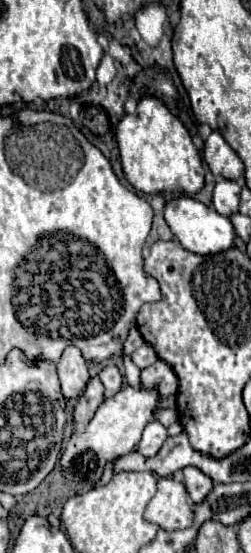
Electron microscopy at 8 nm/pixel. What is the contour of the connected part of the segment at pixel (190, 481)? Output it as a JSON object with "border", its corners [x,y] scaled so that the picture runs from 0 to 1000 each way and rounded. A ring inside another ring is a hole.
{"border":[[[741,844],[725,848],[733,855],[733,877],[741,888],[765,902],[765,910],[797,910],[797,902],[813,902],[813,895],[829,895],[829,888],[845,888],[853,873],[845,866],[829,866],[829,859],[813,859],[805,852],[781,852],[781,844]]]}

